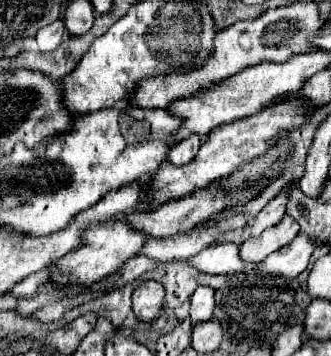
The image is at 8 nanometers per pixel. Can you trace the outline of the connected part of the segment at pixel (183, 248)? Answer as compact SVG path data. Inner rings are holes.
M234 214L226 220L216 222L214 226L208 226L206 230L202 230L200 234L192 234L192 236L172 236L172 238L152 238L148 236L146 244L142 246L138 256L148 256L154 260L182 260L188 256L194 256L196 252L200 252L202 248L214 244L222 234L236 230L236 228L244 228L248 226L248 214Z

